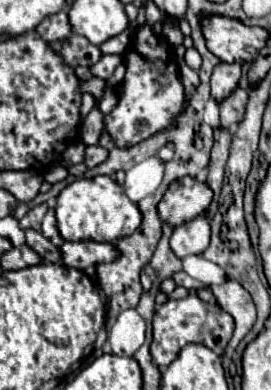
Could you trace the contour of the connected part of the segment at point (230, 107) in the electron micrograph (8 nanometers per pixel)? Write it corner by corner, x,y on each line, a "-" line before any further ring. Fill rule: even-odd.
235,89
235,93
219,103
221,109
221,127
235,129
245,117
245,107
249,101
249,93
245,89

